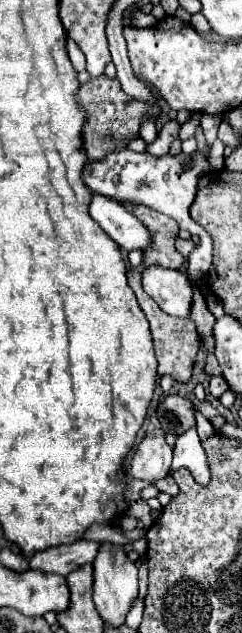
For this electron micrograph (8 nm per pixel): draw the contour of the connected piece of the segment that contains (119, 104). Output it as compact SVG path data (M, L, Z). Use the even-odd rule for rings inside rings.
M101 76L97 80L89 80L79 88L79 94L75 96L77 102L85 108L85 126L83 126L83 146L87 150L89 160L101 160L109 150L125 148L131 138L139 136L139 124L141 118L147 114L159 116L159 106L143 106L143 102L137 102L129 98L119 82L115 78Z

